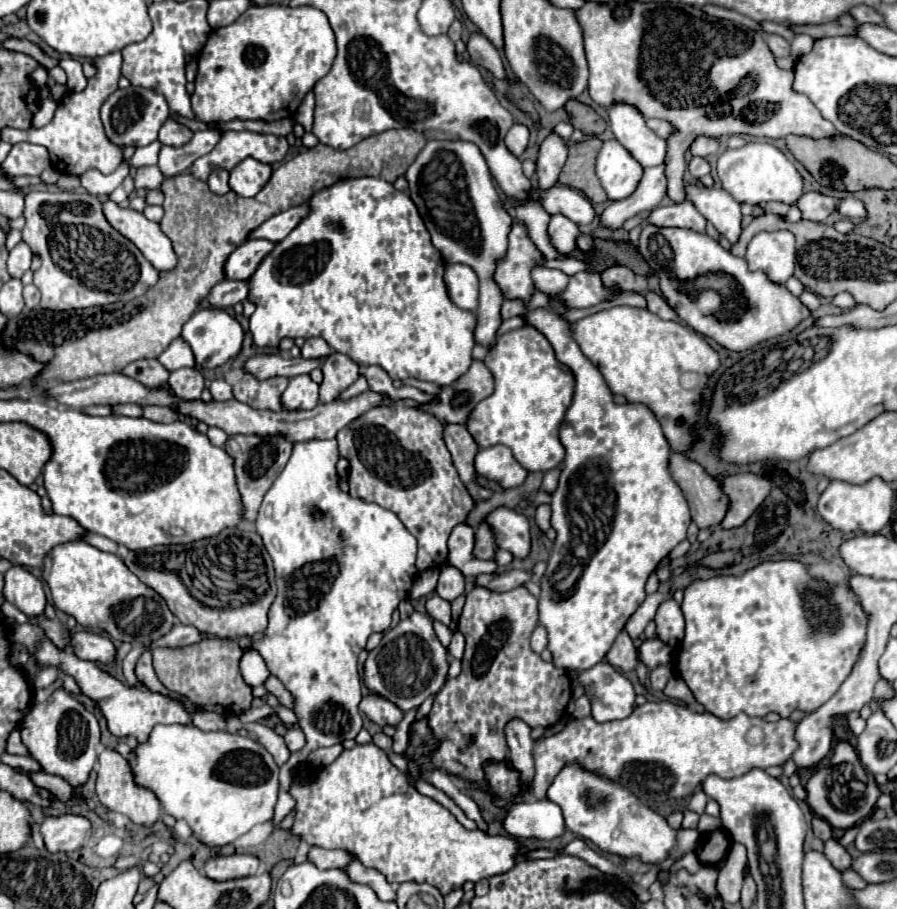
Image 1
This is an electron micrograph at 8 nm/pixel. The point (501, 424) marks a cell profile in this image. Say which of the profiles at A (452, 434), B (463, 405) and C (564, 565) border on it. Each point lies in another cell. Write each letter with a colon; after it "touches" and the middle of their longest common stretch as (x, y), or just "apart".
A: touches (472, 436)
B: touches (485, 396)
C: touches (573, 386)

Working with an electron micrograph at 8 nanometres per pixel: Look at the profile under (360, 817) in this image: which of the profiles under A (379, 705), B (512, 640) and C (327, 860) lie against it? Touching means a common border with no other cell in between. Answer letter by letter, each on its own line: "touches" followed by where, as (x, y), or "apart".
A: apart
B: touches (408, 781)
C: touches (333, 848)

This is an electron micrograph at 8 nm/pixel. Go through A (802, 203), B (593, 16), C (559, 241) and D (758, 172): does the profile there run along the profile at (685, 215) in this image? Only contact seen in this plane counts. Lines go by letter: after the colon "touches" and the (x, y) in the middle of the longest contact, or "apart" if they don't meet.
A: apart
B: touches (676, 202)
C: apart
D: apart

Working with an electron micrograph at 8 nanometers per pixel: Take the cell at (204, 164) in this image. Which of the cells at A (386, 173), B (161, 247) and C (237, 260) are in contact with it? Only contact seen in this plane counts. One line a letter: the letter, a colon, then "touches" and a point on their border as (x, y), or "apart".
A: touches (195, 176)
B: apart
C: apart

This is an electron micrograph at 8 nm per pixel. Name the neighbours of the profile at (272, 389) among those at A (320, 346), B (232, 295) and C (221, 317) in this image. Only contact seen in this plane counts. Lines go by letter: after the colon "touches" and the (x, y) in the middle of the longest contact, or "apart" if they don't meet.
A: apart
B: apart
C: apart

